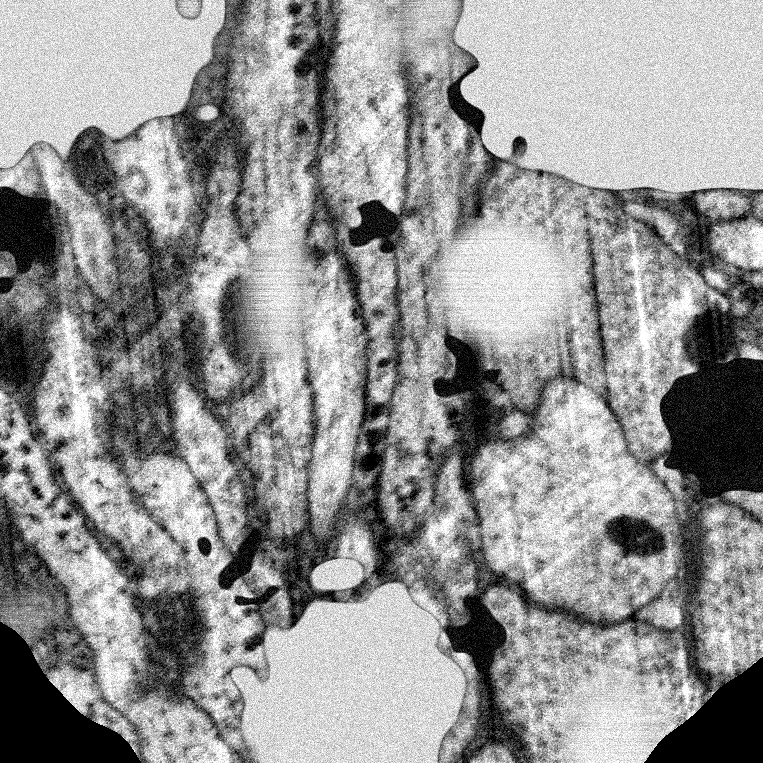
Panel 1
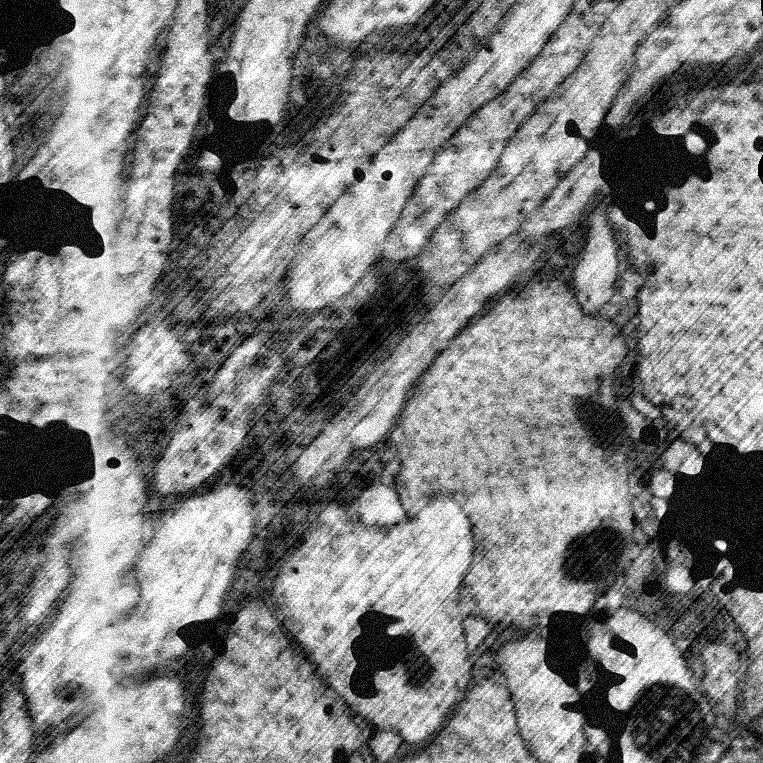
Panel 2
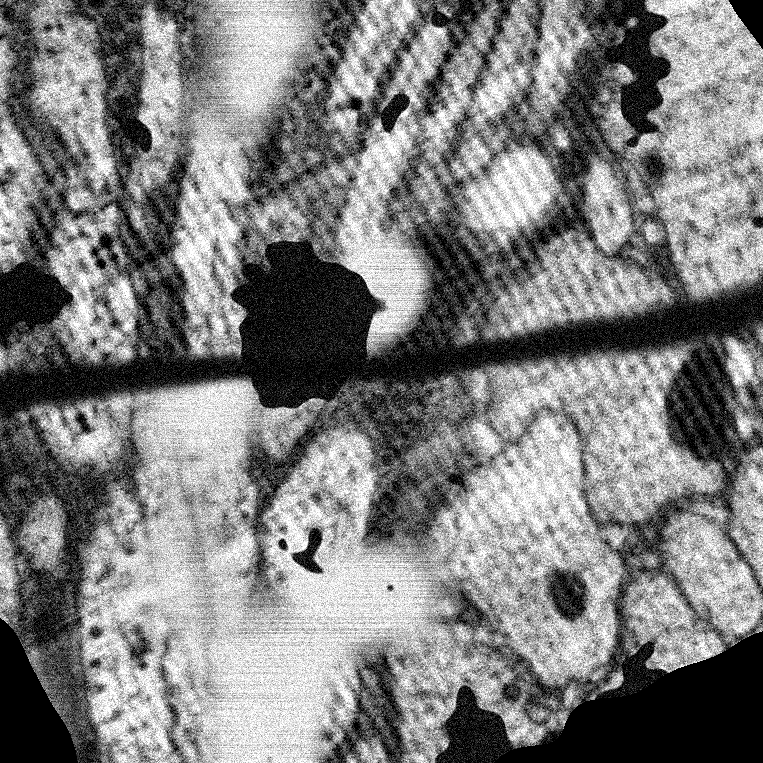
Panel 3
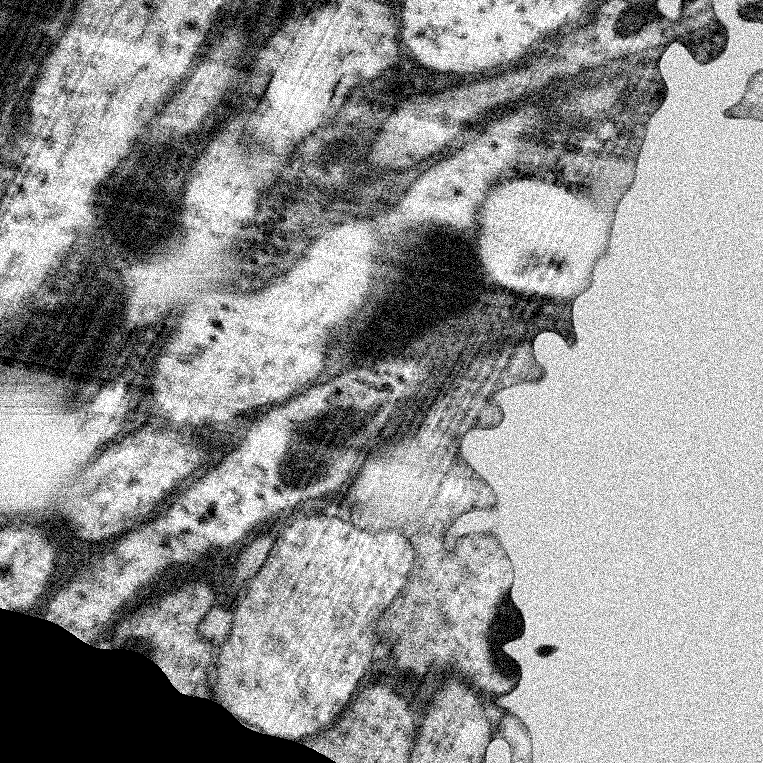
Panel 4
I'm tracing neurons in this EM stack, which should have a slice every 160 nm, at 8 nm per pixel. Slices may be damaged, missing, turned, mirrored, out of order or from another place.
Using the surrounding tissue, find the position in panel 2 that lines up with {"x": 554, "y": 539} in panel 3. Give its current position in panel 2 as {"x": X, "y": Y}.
{"x": 423, "y": 632}

